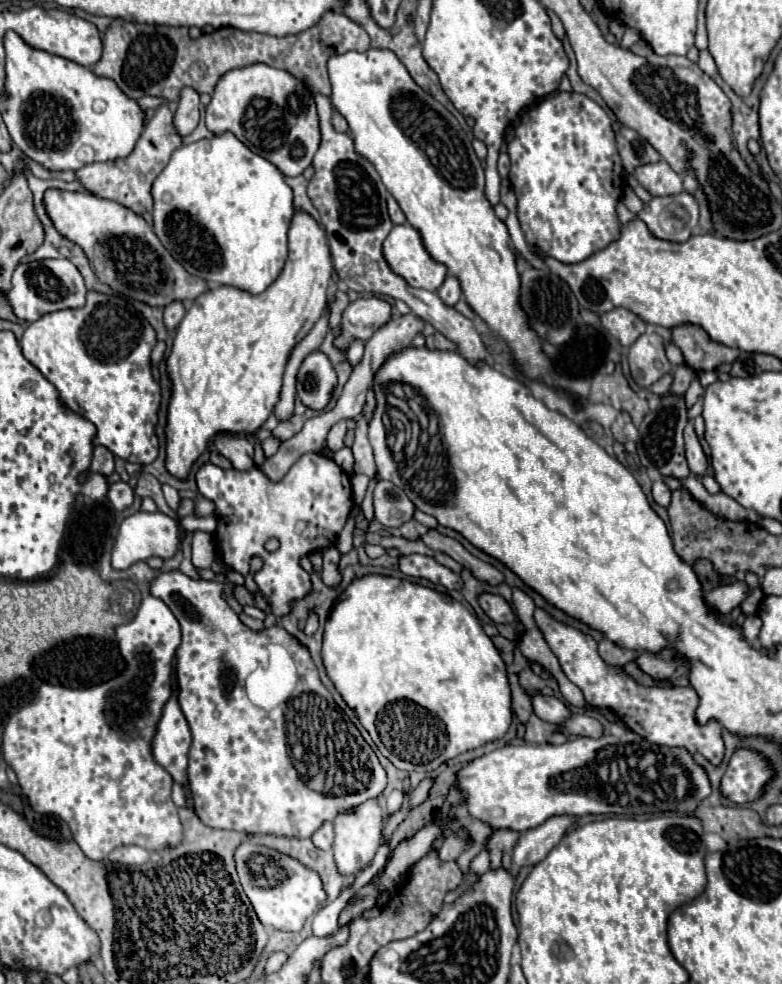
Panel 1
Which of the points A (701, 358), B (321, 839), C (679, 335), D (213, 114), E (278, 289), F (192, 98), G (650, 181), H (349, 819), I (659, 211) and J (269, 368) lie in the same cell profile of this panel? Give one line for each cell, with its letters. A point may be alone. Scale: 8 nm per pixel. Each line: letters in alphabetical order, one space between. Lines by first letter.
A C
B
D
E J
F
G
H
I

